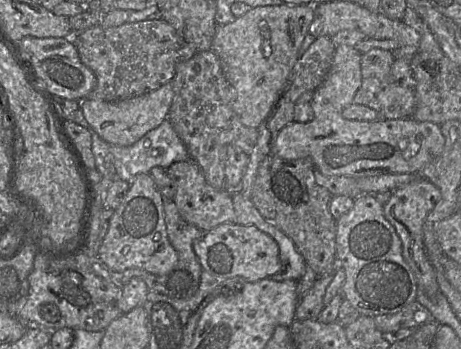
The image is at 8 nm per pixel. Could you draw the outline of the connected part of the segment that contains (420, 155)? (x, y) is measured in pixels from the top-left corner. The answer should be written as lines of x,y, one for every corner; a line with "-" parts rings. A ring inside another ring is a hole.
340,45
336,47
332,67
326,76
324,82
318,87
313,93
312,108
314,111
314,118
306,123
292,122
283,127
272,147
271,153
285,160
295,160
301,158
310,158
315,167
325,175
335,176
348,176
348,177
367,177
381,174
419,174
419,172
430,162
435,160
443,151
445,145
445,138
441,132
441,126
432,122
419,122
413,118
402,118
402,119
378,119
374,121
359,121
359,120
348,120
342,116
342,111
353,104
354,97
357,91
360,89
362,84
362,71
361,71
361,56
362,54
352,46

